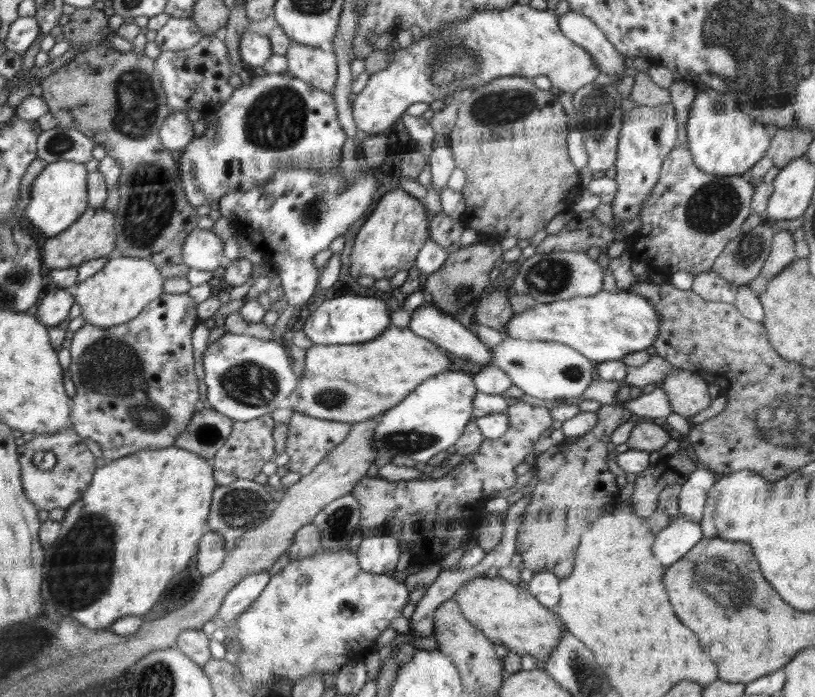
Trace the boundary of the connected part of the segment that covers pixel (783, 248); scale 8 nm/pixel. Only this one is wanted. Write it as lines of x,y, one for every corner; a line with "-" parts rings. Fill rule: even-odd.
781,230
776,232
773,238
773,245
767,259
764,261
758,276
749,282
749,286
758,296
765,290
768,283
791,262
797,259
796,244
793,232

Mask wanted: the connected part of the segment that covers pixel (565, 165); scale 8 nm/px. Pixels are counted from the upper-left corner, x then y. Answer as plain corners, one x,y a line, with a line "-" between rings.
511,76
497,78
474,89
472,95
459,105
448,145
455,165
466,174
461,192
467,207
458,220
464,229
472,228
481,237
516,236
526,240
544,229
556,214
572,209
585,188
578,177
579,169
568,156
566,140
572,121
558,97
549,90
536,87
532,78

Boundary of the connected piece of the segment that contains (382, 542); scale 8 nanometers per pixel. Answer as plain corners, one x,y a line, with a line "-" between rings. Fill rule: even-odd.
382,534
363,538
355,555
364,572
391,574
395,571
400,553
398,540
388,534

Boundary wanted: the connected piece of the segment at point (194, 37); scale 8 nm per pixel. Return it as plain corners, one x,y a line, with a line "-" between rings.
172,18
157,30
155,42
162,51
174,51
194,46
202,37
203,32
191,18

